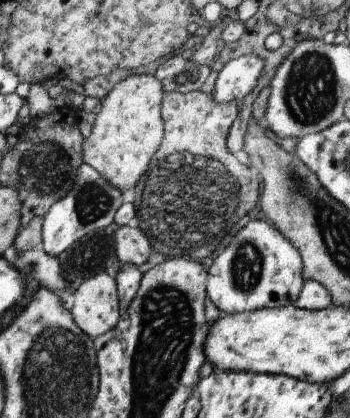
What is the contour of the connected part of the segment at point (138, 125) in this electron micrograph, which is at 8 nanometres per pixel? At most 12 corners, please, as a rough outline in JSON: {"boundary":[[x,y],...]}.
{"boundary":[[131,74],[98,105],[82,160],[121,192],[161,145],[164,93]]}

